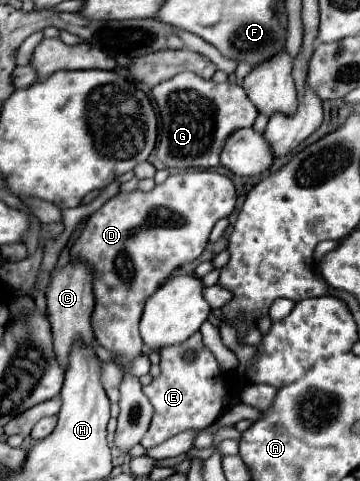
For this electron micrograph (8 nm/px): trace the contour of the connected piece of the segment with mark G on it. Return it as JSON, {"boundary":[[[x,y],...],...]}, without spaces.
{"boundary":[[[191,71],[155,85],[153,99],[157,101],[161,115],[161,143],[157,147],[157,157],[165,167],[179,171],[185,171],[187,167],[217,167],[227,137],[237,129],[251,127],[259,115],[241,85],[229,81],[215,83],[213,79],[201,79]]]}

